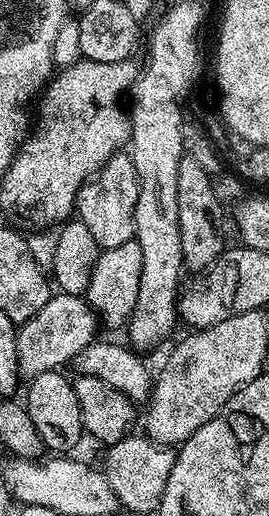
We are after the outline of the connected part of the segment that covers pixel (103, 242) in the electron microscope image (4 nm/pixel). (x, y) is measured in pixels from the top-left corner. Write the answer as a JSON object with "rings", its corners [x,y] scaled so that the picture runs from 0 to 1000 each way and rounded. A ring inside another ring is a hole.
{"rings":[[[446,295],[416,302],[368,335],[327,345],[323,355],[294,366],[279,390],[290,428],[331,442],[346,465],[361,465],[372,486],[435,481],[450,473],[491,467],[502,457],[502,405],[509,403],[509,326],[494,318],[483,297]]]}

